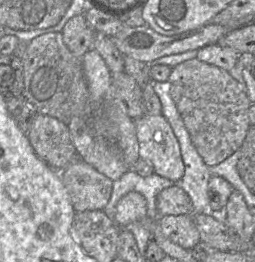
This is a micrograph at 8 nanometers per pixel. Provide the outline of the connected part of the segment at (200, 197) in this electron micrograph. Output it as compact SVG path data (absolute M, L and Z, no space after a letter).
M152 80L152 87L161 101L162 115L169 122L180 145L184 175L175 184L178 184L190 197L194 213L212 216L214 210L210 206L208 196L208 182L212 176L209 167L191 141L183 119L170 95L168 80L164 82Z

